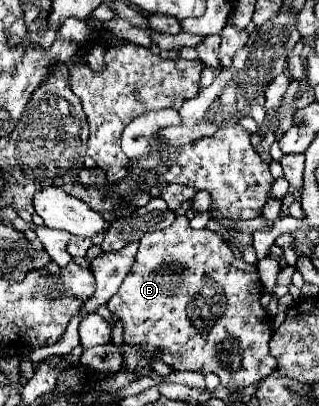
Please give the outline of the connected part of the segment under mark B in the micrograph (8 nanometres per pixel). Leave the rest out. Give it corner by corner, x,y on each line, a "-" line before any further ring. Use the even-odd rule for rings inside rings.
177,215
173,225
161,231
145,233
139,241
139,253
133,269
127,273
119,291
109,299
107,307
111,313
119,315
125,323
125,343
145,345
149,353
157,347
163,349
161,361
179,371
201,371
215,373
221,385
235,389
245,389
247,385
265,379
277,369
275,357
269,351
269,339
273,335
267,311
261,301
261,279
255,265
235,259
233,251
221,237
211,229
191,229
185,215

